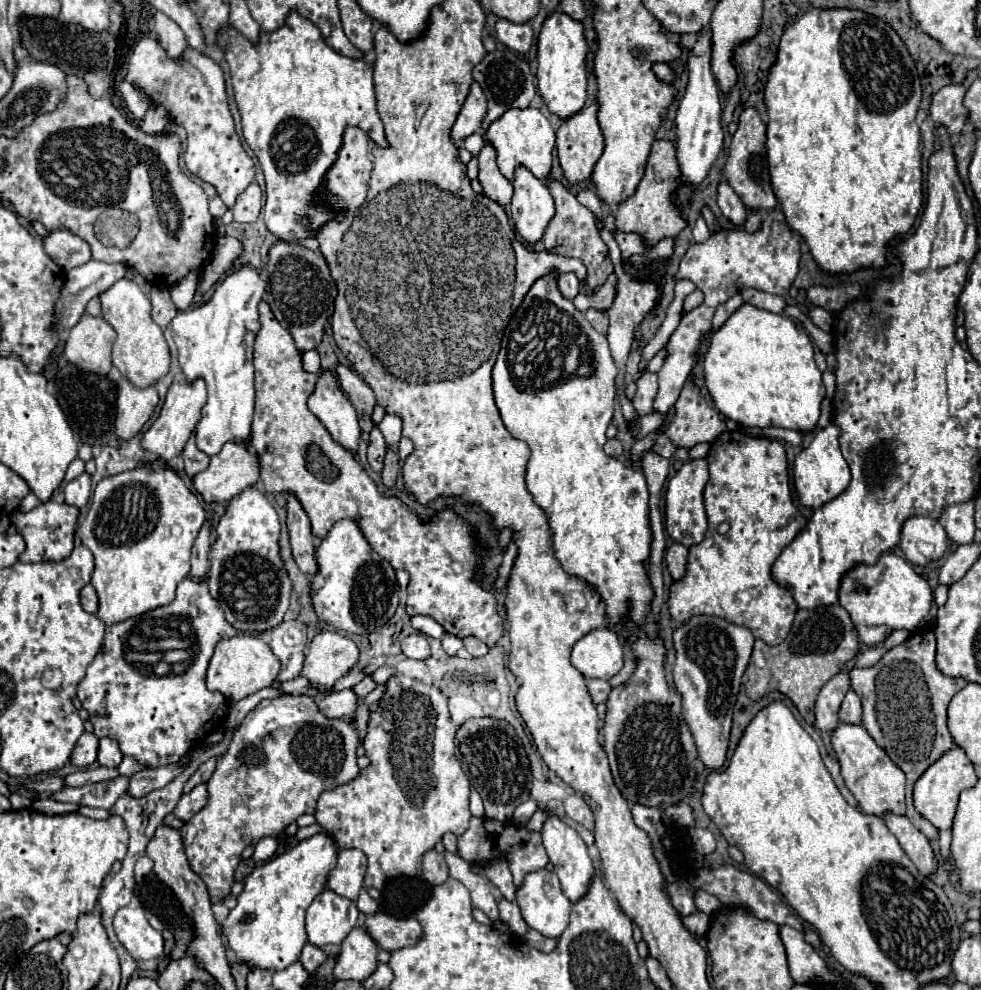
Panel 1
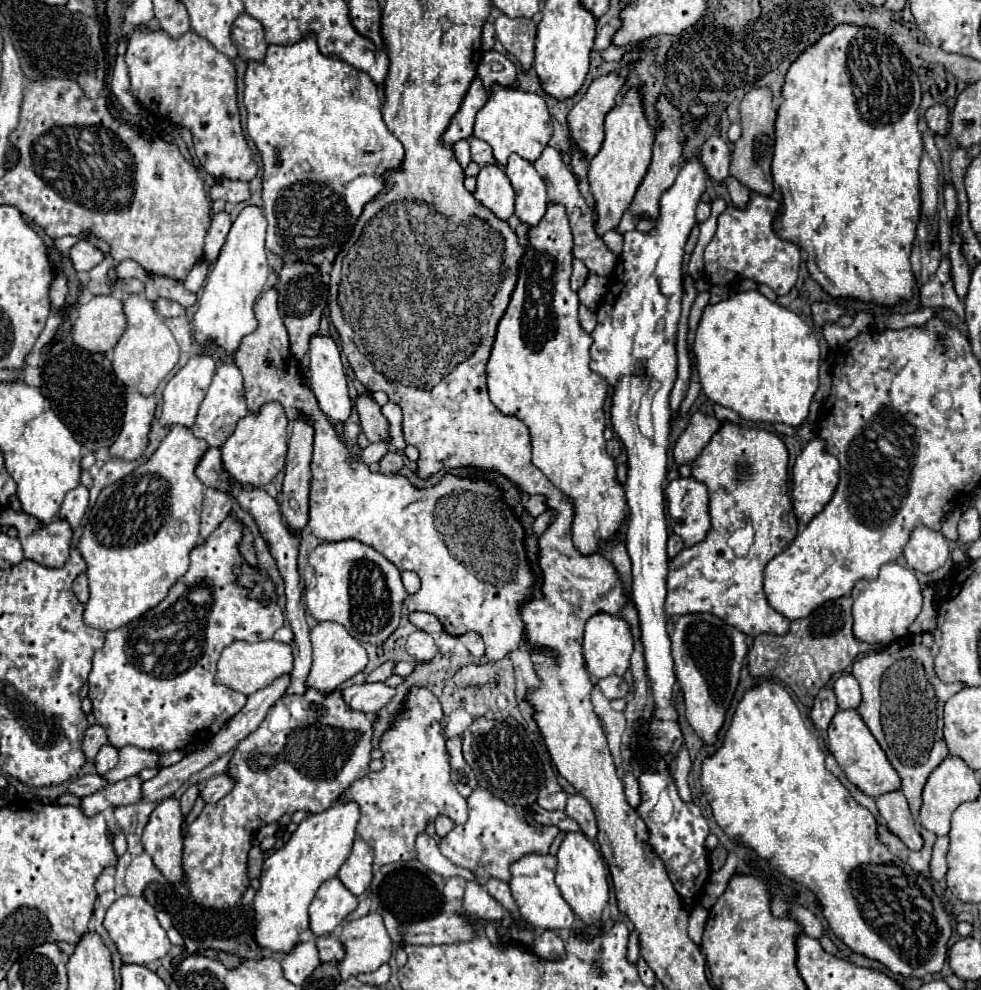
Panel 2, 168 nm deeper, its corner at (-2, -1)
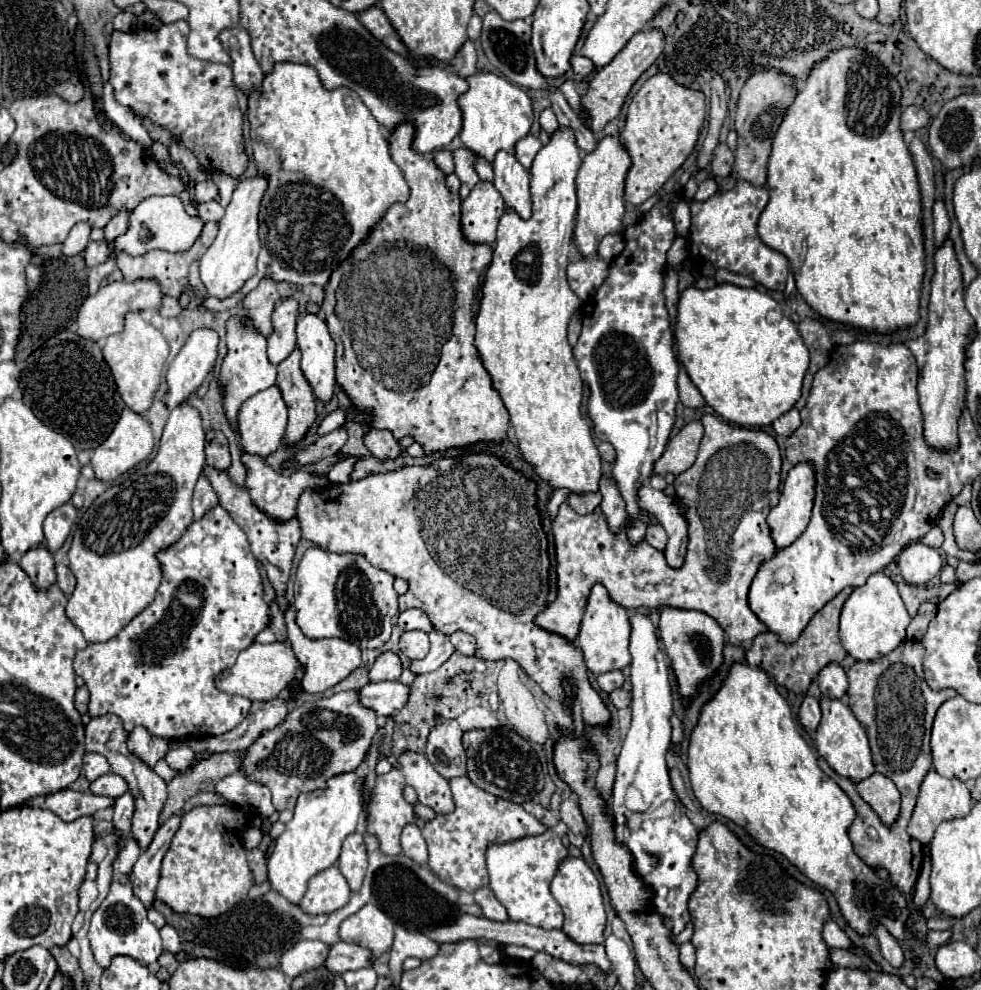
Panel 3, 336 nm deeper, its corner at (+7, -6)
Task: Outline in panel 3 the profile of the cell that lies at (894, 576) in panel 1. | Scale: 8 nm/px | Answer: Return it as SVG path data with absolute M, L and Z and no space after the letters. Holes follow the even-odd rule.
M876 572L864 586L854 588L850 598L844 602L840 616L840 640L852 658L870 662L886 656L904 640L910 620L912 618L898 594L898 586L884 572Z

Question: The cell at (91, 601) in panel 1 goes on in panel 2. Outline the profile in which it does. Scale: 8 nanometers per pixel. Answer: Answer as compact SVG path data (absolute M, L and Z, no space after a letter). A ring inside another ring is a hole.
M81 573L81 575L73 581L73 593L75 593L75 597L77 597L81 603L85 603L85 601L89 599L89 587L87 587L87 575L85 575L85 573Z

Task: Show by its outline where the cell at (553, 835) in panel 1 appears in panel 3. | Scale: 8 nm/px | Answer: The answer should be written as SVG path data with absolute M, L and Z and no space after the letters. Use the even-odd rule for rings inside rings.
M566 856L554 874L554 880L550 884L552 896L560 904L564 912L564 932L578 944L600 944L604 940L604 924L606 924L606 914L604 914L604 900L600 892L600 882L590 870L590 866L576 856Z

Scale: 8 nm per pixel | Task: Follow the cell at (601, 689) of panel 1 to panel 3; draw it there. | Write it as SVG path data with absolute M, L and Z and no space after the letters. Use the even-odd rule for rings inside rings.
M612 670L612 672L600 674L596 680L598 680L600 690L604 690L606 694L610 694L610 692L614 692L616 688L620 688L620 686L622 686L624 676L622 676L622 672L620 672L620 670Z

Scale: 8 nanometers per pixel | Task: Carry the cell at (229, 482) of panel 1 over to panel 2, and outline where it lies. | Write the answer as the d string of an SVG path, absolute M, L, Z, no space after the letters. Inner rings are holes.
M277 401L265 403L257 413L247 413L239 423L227 443L221 447L223 467L229 471L231 479L239 481L241 485L261 487L269 483L285 465L287 455L287 417L285 409Z

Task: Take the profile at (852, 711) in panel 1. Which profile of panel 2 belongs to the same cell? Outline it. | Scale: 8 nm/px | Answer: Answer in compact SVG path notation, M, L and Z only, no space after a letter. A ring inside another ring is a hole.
M843 673L841 677L837 677L833 691L837 695L839 709L857 709L859 707L861 691L859 691L857 679L851 673Z

